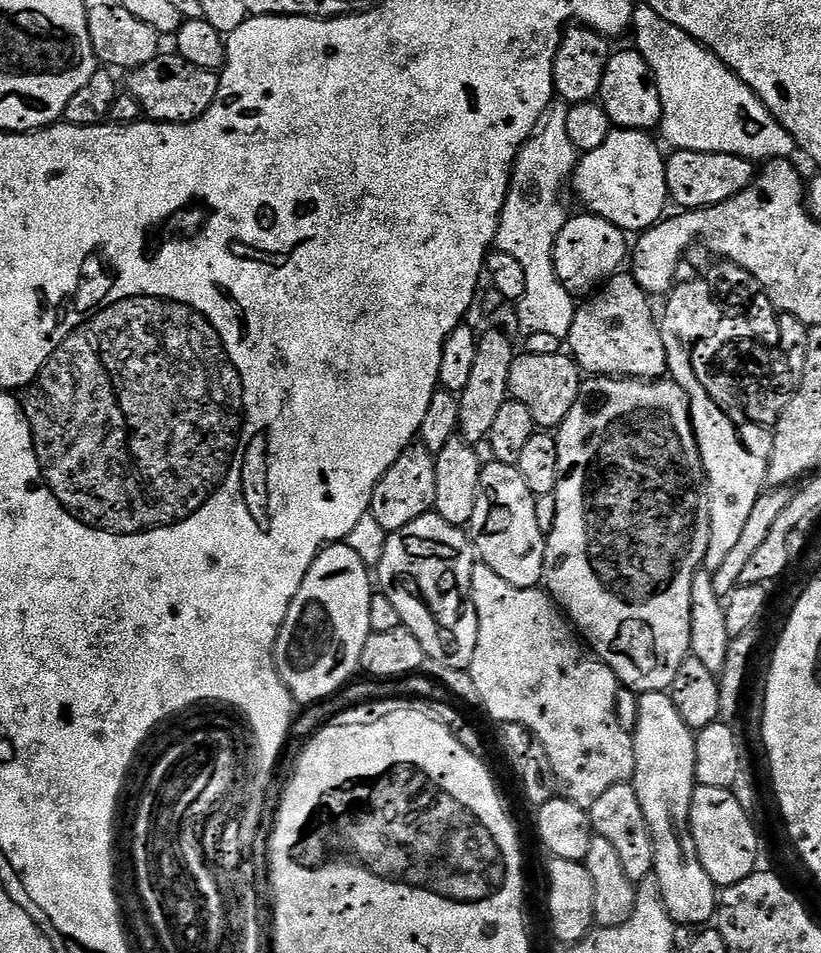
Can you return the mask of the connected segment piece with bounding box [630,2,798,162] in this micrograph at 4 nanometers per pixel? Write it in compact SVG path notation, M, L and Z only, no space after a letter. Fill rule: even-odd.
M641 3L637 7L630 32L631 35L636 35L635 51L640 52L644 61L650 66L662 102L666 106L676 104L676 132L680 135L679 150L734 154L753 162L787 160L797 155L796 140L778 123L774 114L766 110L762 98L758 98L758 94L754 94L754 90L750 90L746 82L739 80L709 48L701 46L690 34L678 30L678 26L666 22L666 18L654 14L648 3Z

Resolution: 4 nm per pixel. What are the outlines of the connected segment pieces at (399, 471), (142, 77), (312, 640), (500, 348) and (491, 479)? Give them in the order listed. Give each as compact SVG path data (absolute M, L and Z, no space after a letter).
M413 442L396 459L394 466L390 466L390 470L386 470L386 474L382 474L382 478L376 483L370 513L379 526L382 526L384 532L402 530L402 526L410 526L414 518L422 518L427 512L435 509L435 485L435 455L430 450L426 450L424 444Z
M161 54L145 68L135 69L136 89L134 95L140 101L143 115L153 122L188 124L202 118L214 102L220 89L220 77L210 70L190 66L179 54Z
M346 542L330 544L316 555L306 578L302 578L298 594L294 594L294 602L290 602L290 610L276 639L274 653L280 683L286 685L288 695L295 703L297 700L300 706L307 706L325 700L328 696L335 696L355 677L352 675L360 668L362 646L366 646L373 633L370 626L370 602L373 595L374 580L370 568Z
M493 330L479 337L478 355L474 357L474 367L470 373L470 382L466 382L466 390L459 393L460 397L460 426L459 435L468 444L476 445L488 439L490 429L502 406L510 399L508 383L510 382L510 366L514 359L512 352L513 341L506 333Z
M514 464L486 465L480 469L478 506L470 535L476 555L494 574L506 578L510 586L537 587L544 579L544 546L546 534L538 530L538 517L534 514L536 497L530 486L522 482L522 474Z

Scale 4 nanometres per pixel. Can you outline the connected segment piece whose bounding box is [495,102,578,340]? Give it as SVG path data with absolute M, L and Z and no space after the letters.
M563 102L553 103L546 123L516 156L495 242L495 247L521 263L526 273L526 294L516 306L521 333L551 334L561 340L568 336L577 311L574 296L558 278L553 255L556 237L570 217L560 191L571 181L578 159L574 142L566 134L568 109Z

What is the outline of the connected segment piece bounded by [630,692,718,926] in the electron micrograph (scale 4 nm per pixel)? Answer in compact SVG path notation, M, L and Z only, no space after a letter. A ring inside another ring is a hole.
M645 692L639 697L640 717L634 727L634 758L636 773L630 781L638 794L638 803L642 806L642 814L646 814L648 829L654 842L654 878L662 890L664 905L673 921L680 926L704 926L716 915L718 889L716 883L702 870L702 862L698 858L698 850L694 846L694 838L690 830L690 802L692 791L696 789L696 738L693 729L682 722L682 714L674 706L668 692Z

